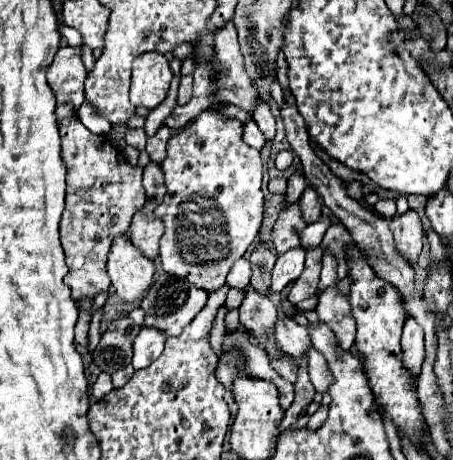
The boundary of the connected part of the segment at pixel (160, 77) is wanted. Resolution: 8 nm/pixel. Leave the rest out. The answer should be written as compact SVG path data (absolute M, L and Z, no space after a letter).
M143 53L133 61L131 103L135 107L155 109L167 97L173 73L169 61L161 53Z

